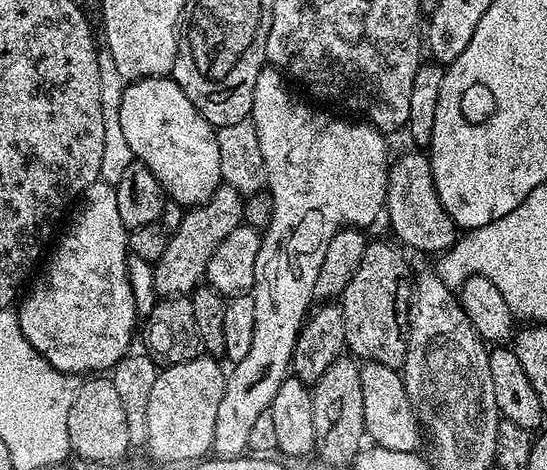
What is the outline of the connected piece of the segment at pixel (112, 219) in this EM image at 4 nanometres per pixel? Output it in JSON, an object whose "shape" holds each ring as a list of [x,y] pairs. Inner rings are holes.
{"shape":[[[101,180],[90,184],[90,188],[86,188],[79,199],[79,206],[80,211],[77,212],[72,227],[67,228],[64,234],[68,240],[68,254],[64,254],[64,250],[54,250],[56,270],[52,270],[52,290],[48,290],[44,306],[40,306],[40,294],[36,294],[36,298],[25,297],[18,306],[20,331],[24,333],[26,340],[49,366],[65,376],[111,371],[129,353],[132,329],[138,320],[134,296],[128,283],[129,231],[122,224],[122,216],[118,216],[115,185],[108,185]]]}

